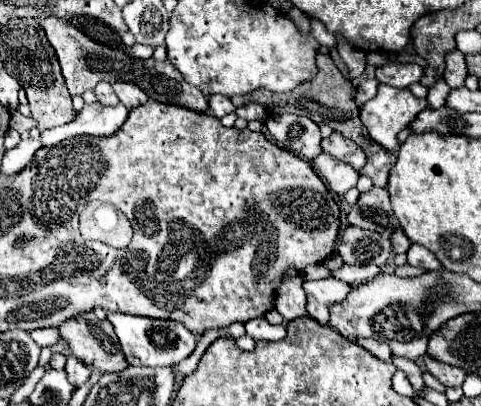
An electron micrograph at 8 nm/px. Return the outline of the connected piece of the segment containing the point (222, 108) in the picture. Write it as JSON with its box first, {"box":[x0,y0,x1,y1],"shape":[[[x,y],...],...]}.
{"box":[208,95,236,119],"shape":[[[212,95],[208,101],[210,101],[210,115],[214,115],[218,119],[222,119],[228,113],[234,113],[234,109],[236,109],[232,105],[232,101],[226,99],[224,95]]]}

